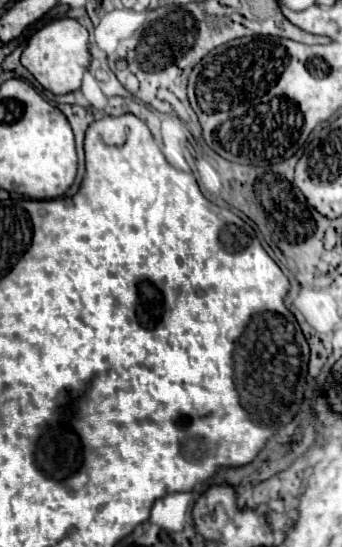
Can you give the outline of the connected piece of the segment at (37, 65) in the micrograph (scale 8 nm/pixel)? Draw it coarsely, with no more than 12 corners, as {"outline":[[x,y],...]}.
{"outline":[[76,19],[38,29],[20,57],[54,95],[80,89],[88,31]]}

